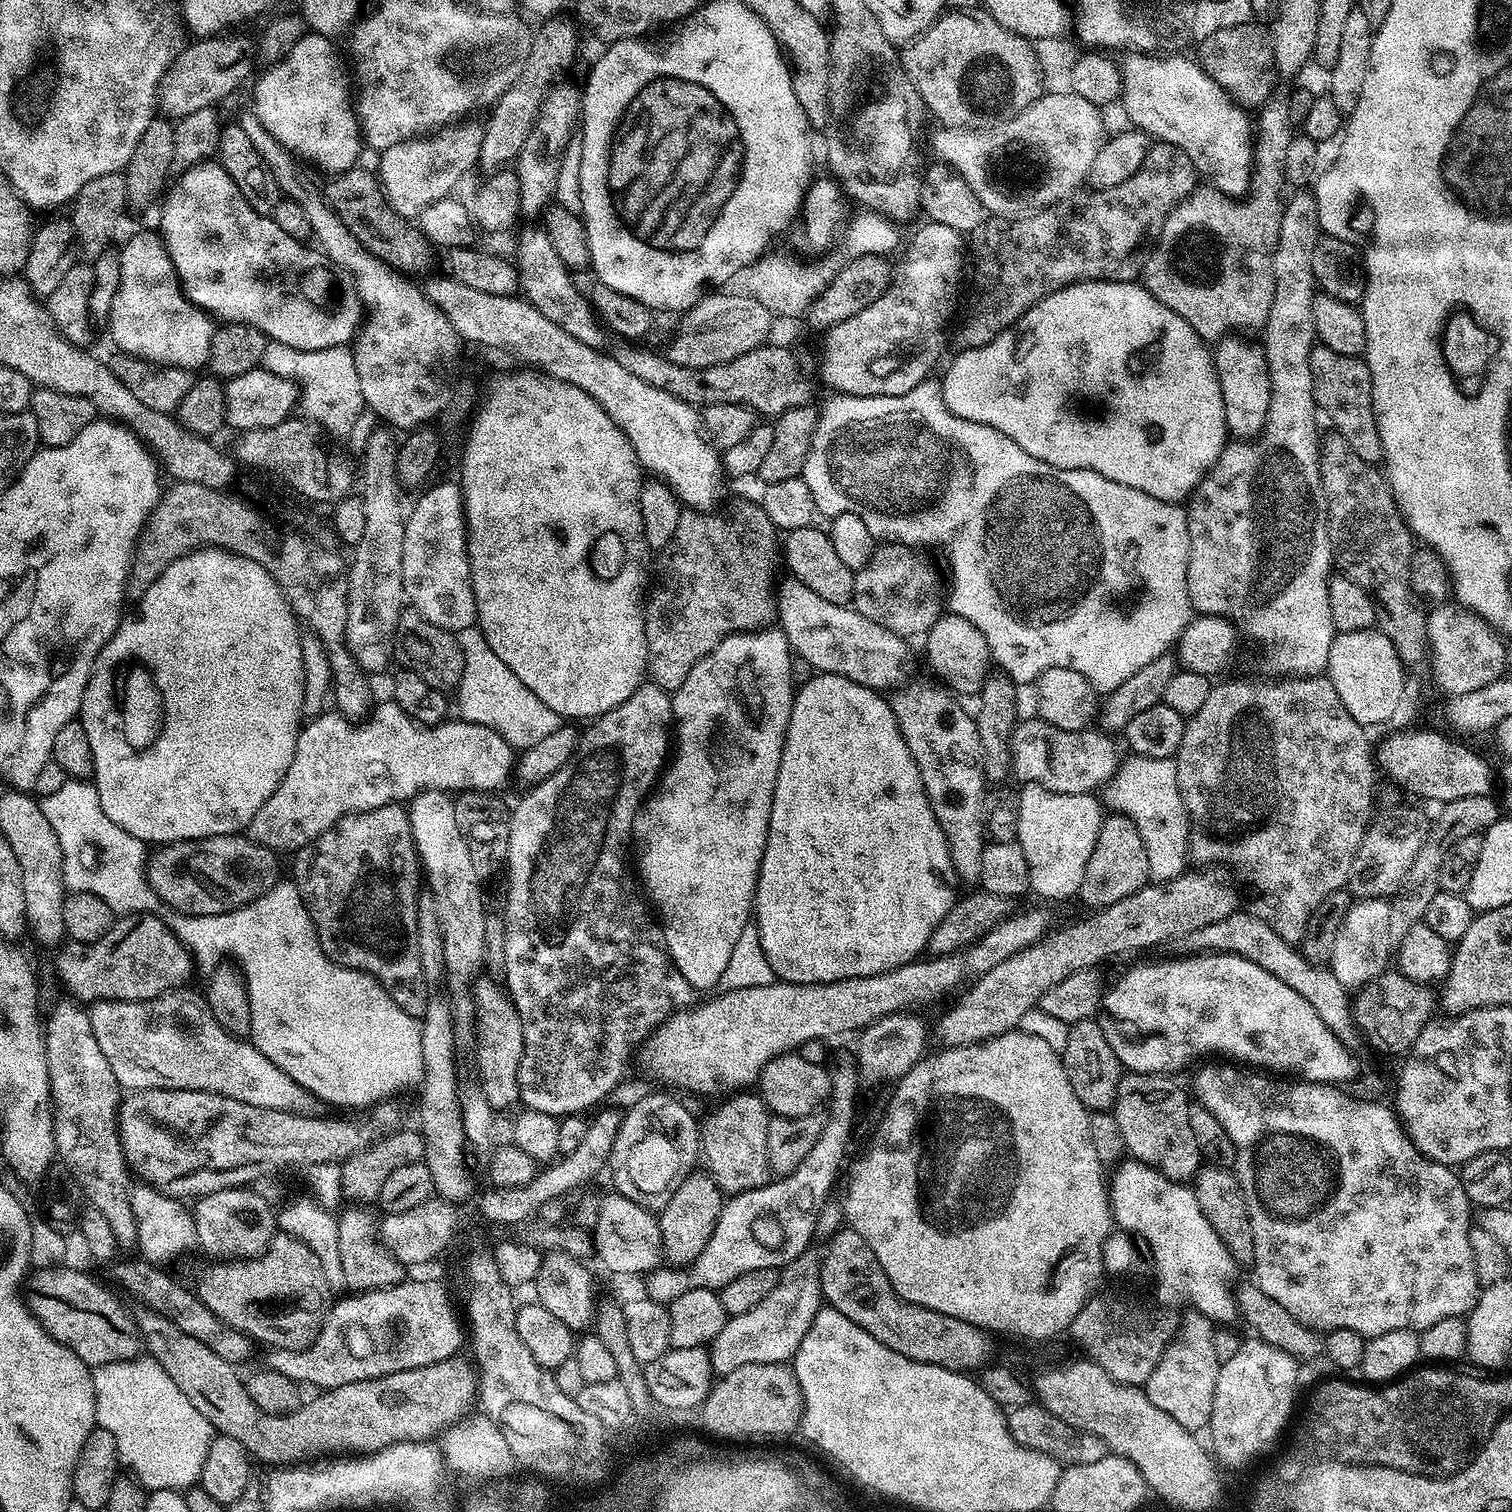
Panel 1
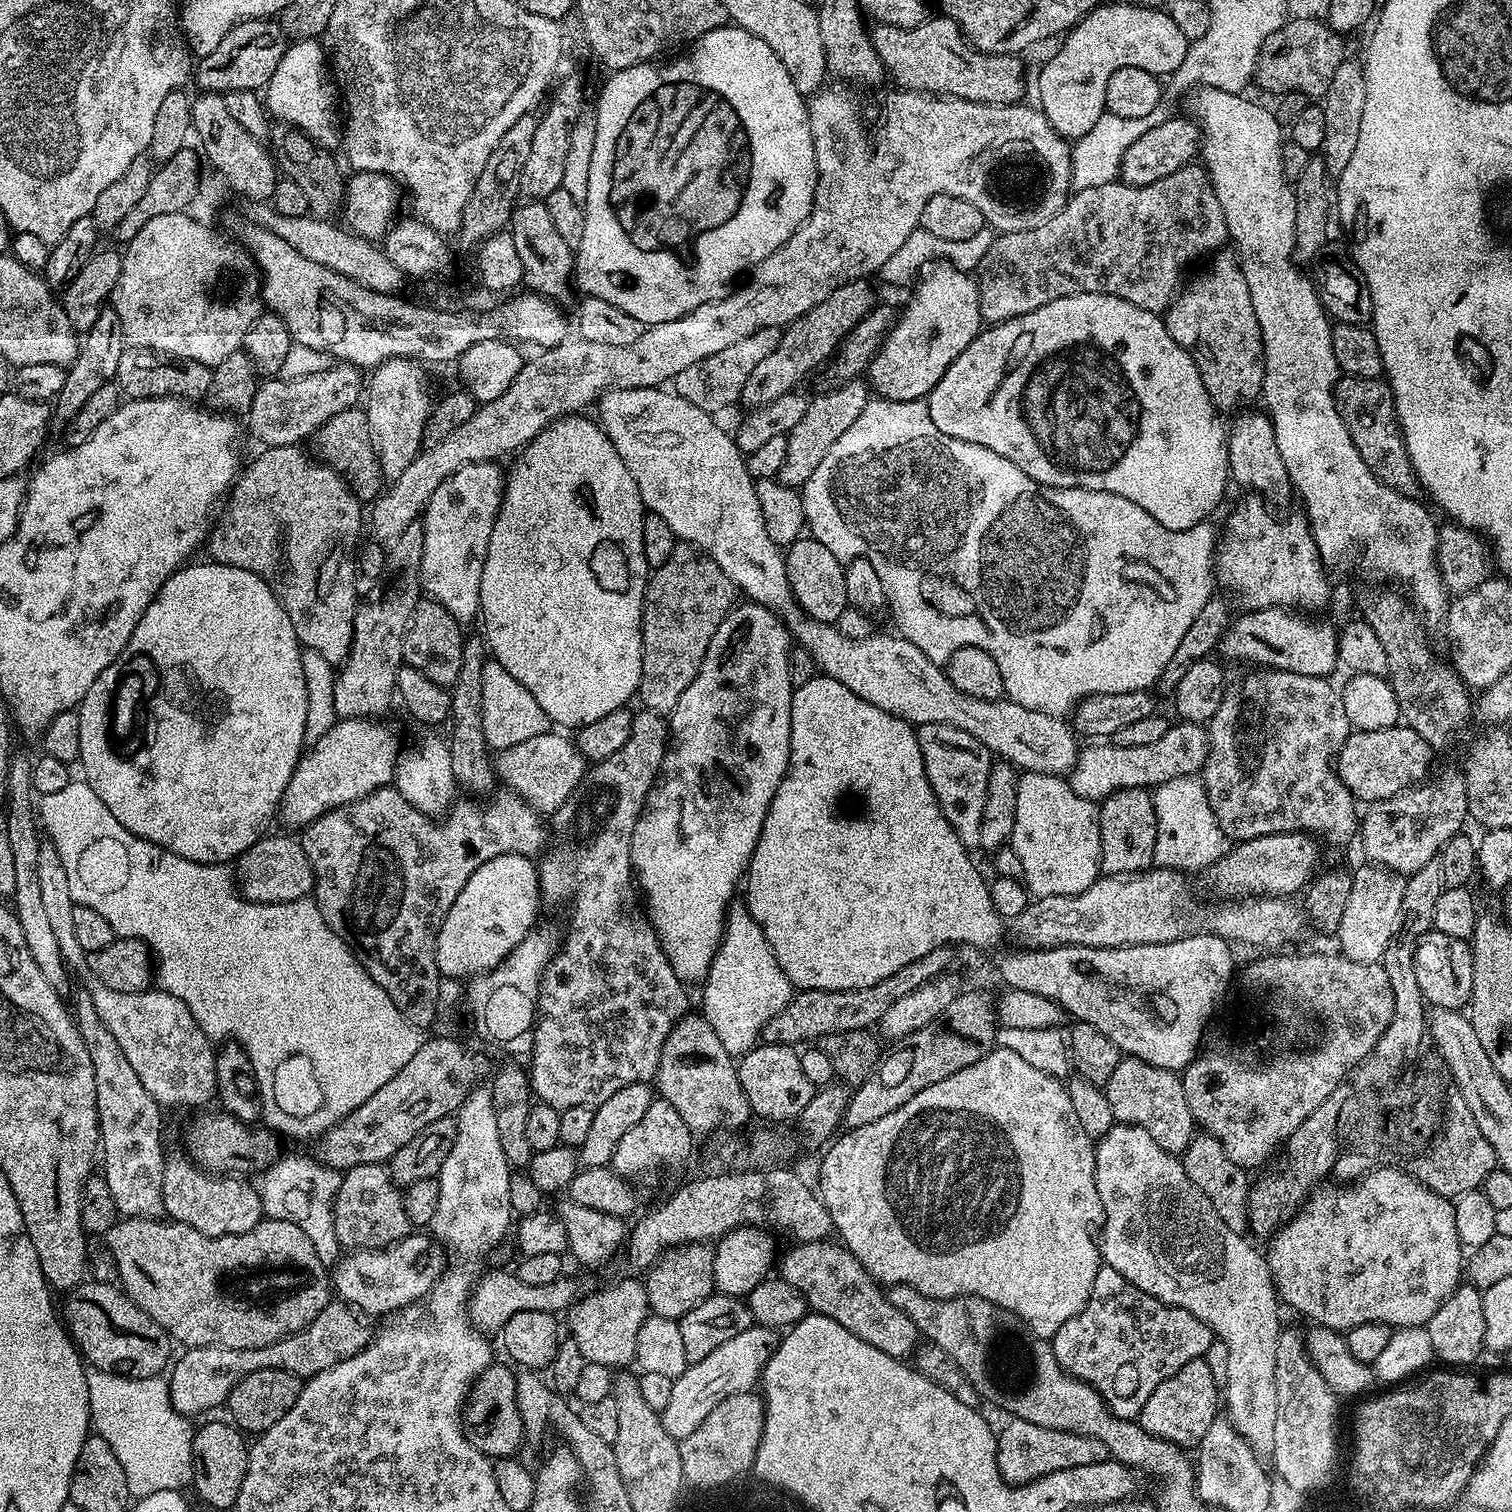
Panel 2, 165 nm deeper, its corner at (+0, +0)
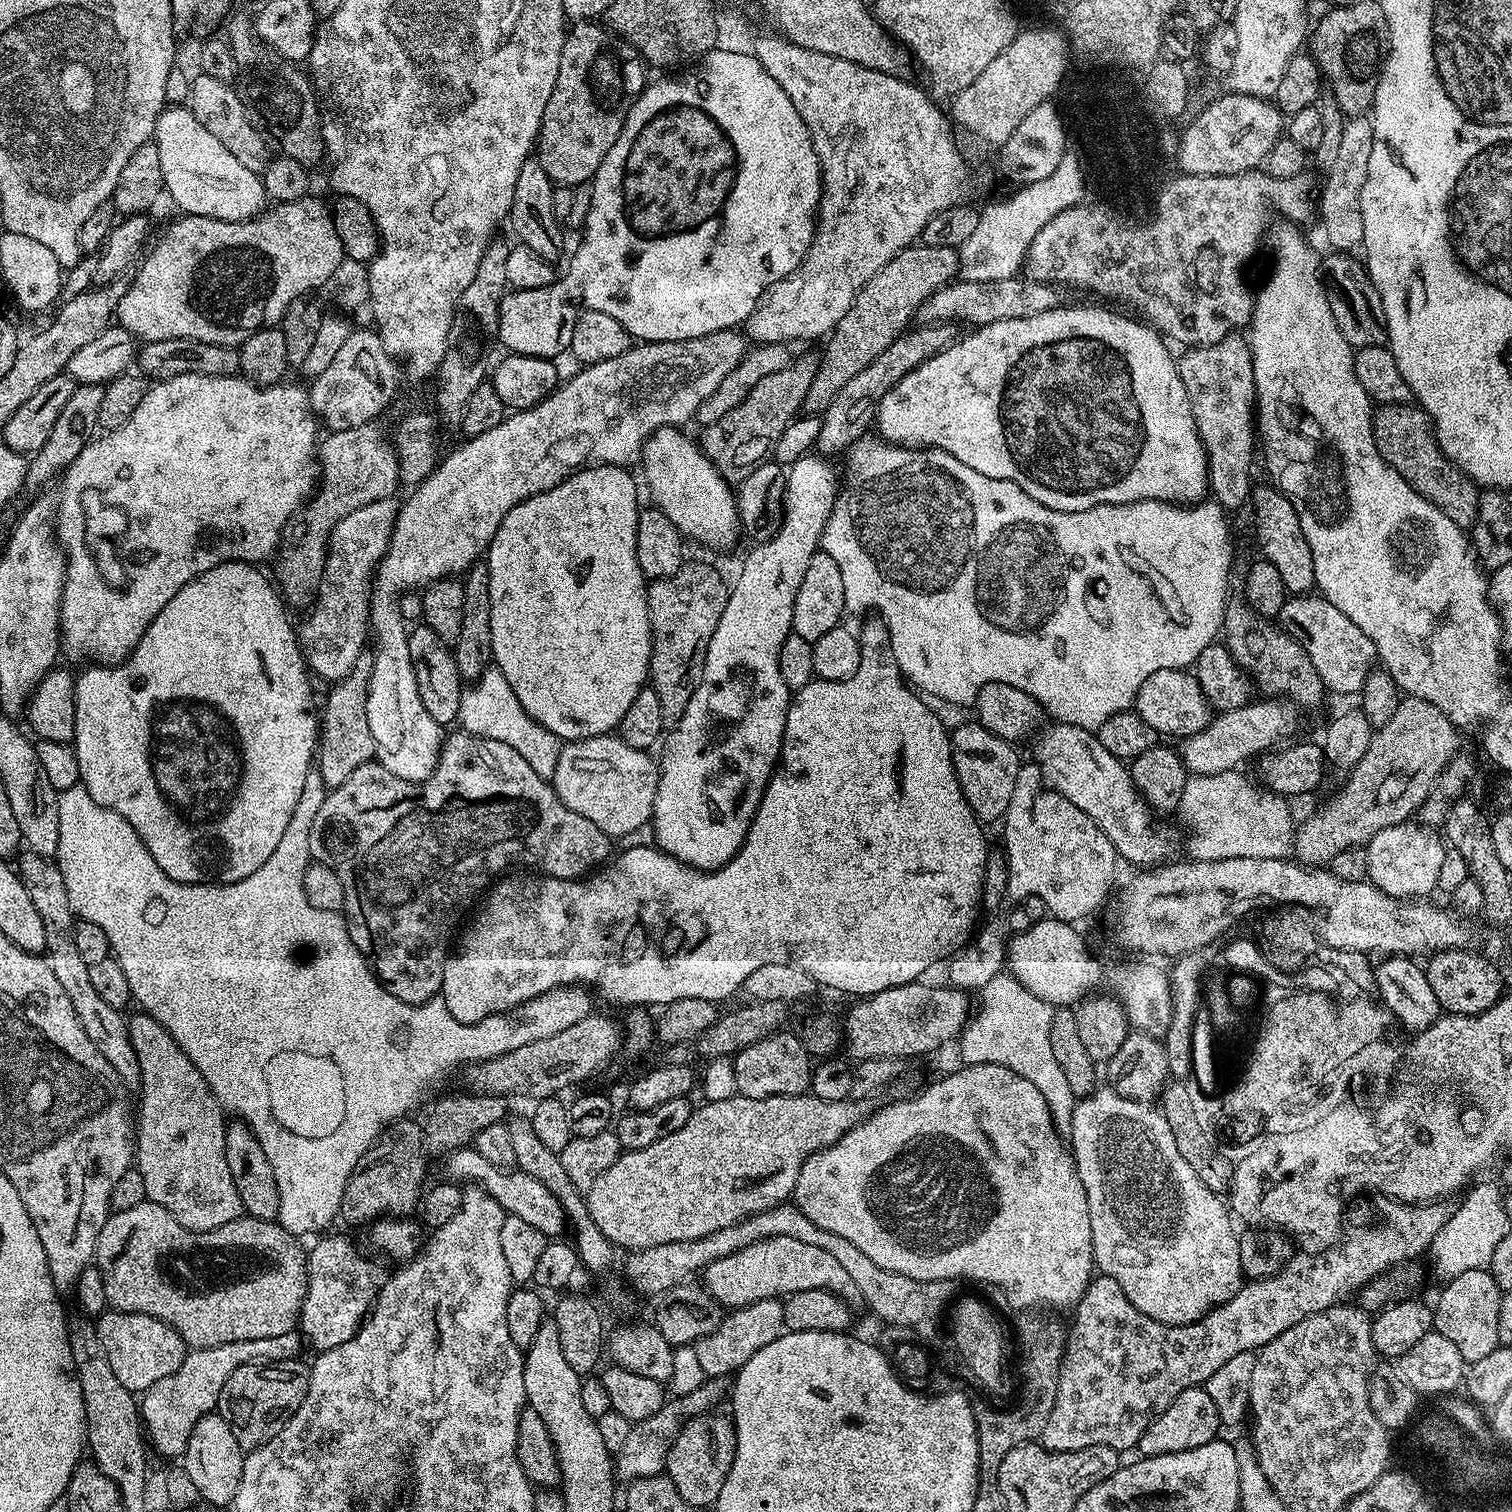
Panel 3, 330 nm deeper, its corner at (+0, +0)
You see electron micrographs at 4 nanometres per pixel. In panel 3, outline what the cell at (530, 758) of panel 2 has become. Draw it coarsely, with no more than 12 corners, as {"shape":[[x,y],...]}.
{"shape":[[616,734],[561,747],[550,783],[609,838],[651,821],[660,766]]}

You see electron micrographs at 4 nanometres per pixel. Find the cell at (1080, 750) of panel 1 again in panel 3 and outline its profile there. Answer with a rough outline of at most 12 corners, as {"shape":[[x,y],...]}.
{"shape":[[1260,698],[1221,712],[1178,751],[1193,776],[1239,769],[1291,741],[1301,709]]}

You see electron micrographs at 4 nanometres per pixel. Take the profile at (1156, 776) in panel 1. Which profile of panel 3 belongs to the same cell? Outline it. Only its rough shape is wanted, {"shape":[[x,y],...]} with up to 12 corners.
{"shape":[[1242,773],[1189,775],[1191,859],[1293,855],[1289,801]]}

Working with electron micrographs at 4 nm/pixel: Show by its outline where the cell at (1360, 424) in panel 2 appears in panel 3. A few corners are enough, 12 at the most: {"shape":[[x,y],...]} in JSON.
{"shape":[[1411,403],[1372,413],[1378,454],[1450,522],[1471,529],[1481,489],[1444,457]]}

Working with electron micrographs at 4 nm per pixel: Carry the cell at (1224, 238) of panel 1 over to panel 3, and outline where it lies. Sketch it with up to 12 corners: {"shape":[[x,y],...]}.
{"shape":[[1233,334],[1178,360],[1225,510],[1254,488],[1254,362]]}

